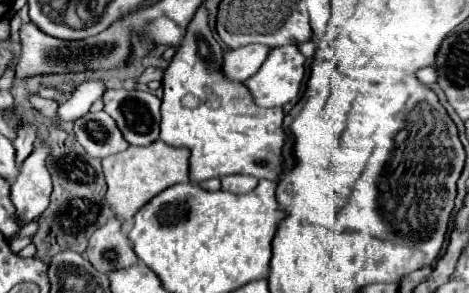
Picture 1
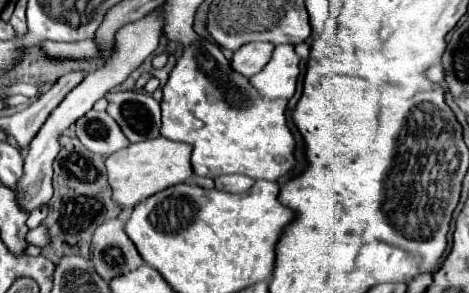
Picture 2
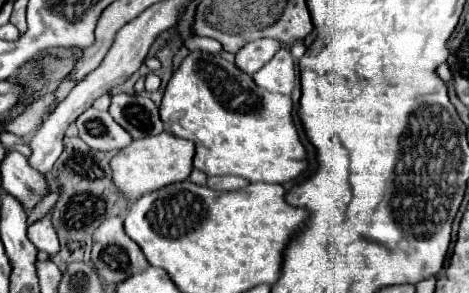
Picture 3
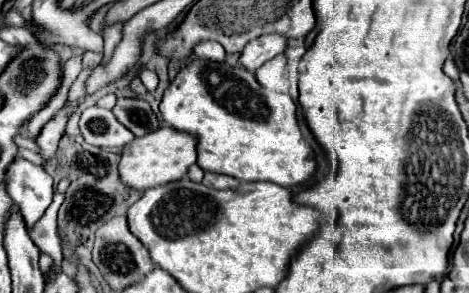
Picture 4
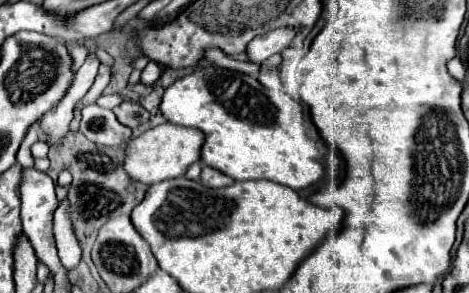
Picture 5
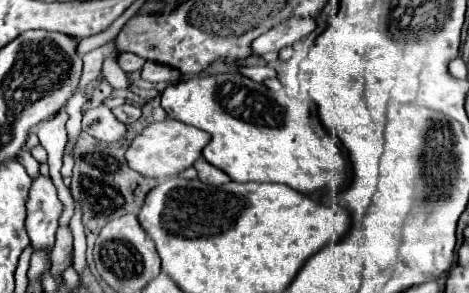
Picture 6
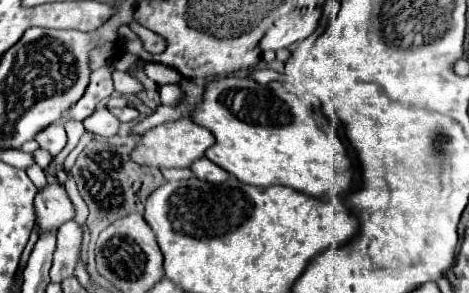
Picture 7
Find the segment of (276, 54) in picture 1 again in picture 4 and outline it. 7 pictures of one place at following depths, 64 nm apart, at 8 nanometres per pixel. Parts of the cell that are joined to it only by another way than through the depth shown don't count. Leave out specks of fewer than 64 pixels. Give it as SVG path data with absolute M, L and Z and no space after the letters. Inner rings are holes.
M278 54L272 60L268 60L266 64L262 64L256 70L256 80L268 90L288 92L288 84L286 84L286 56Z

